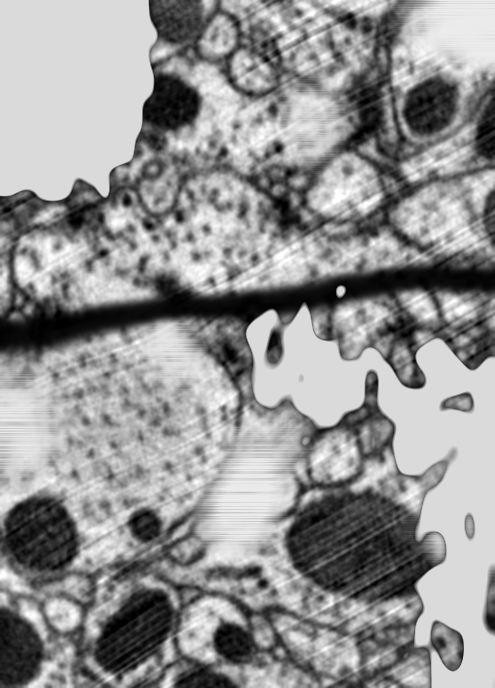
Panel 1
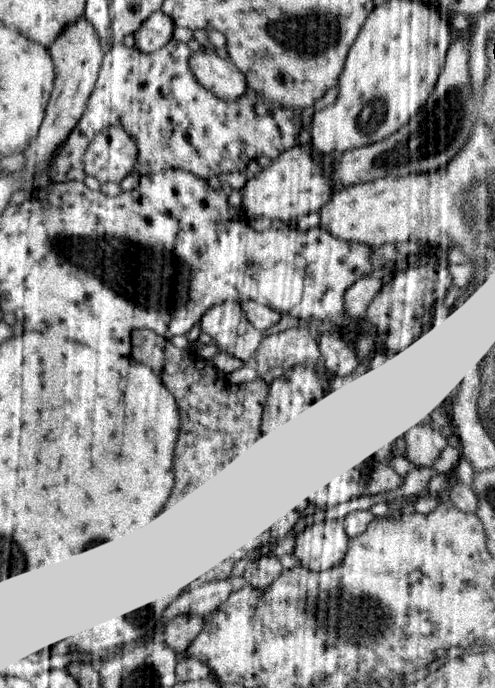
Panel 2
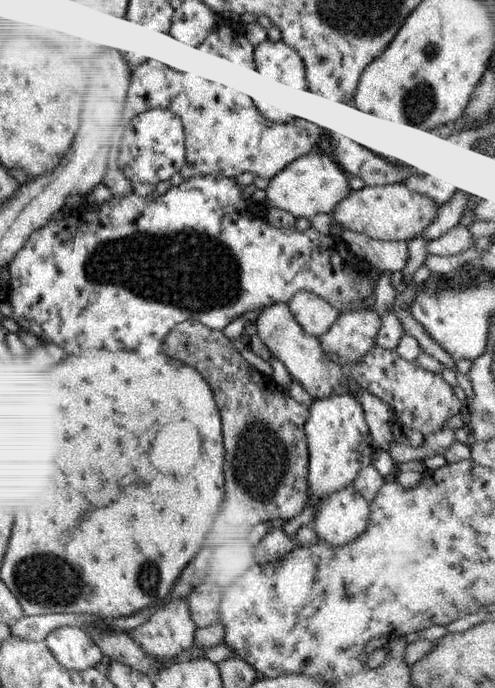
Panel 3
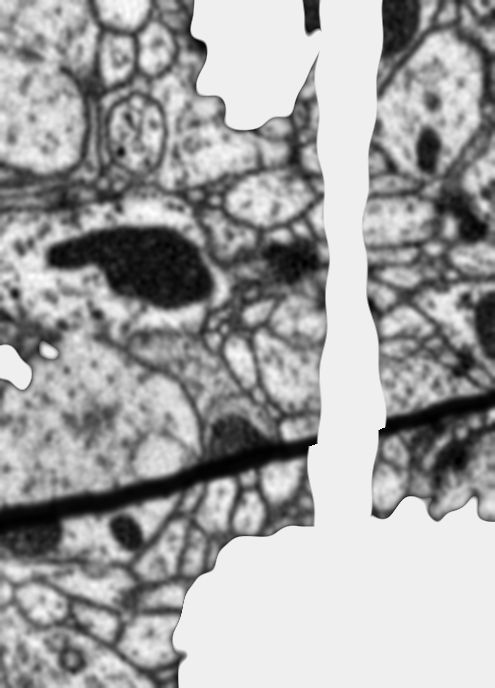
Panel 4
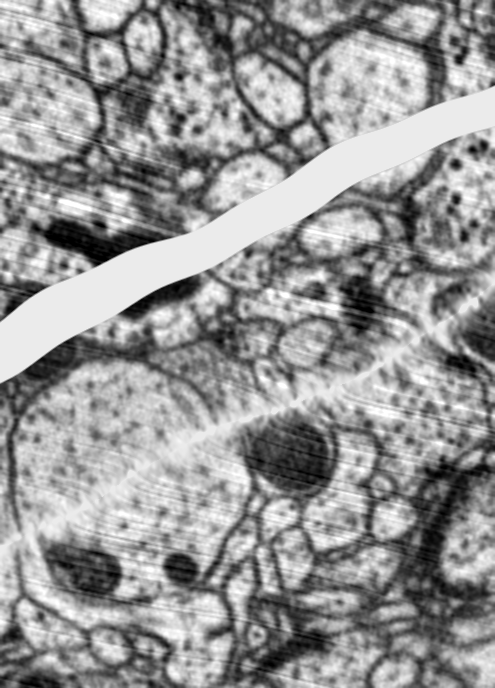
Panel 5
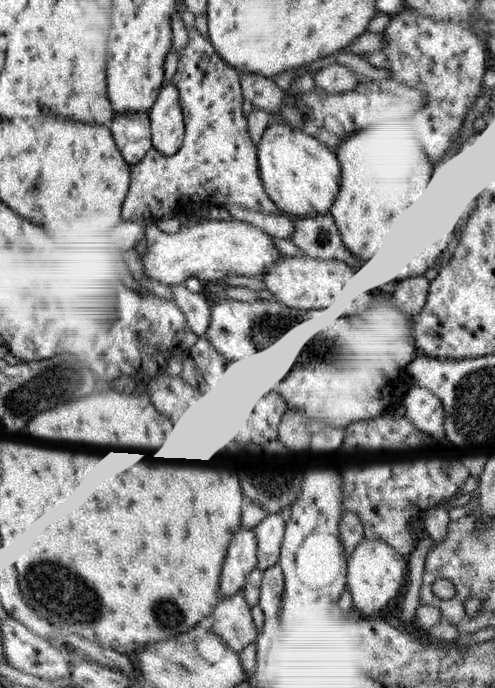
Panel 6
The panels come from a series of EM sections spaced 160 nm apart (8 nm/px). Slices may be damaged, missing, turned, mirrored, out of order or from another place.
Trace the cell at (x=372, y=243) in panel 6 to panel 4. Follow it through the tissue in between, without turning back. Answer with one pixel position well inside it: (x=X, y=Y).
(x=429, y=105)

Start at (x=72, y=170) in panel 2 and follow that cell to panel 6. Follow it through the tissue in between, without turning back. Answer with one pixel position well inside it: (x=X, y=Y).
(x=216, y=165)

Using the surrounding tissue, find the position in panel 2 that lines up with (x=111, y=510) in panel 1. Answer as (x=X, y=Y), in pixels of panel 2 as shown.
(x=58, y=534)

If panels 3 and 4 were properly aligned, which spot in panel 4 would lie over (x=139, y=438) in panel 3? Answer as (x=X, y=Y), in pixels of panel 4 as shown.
(x=122, y=445)

